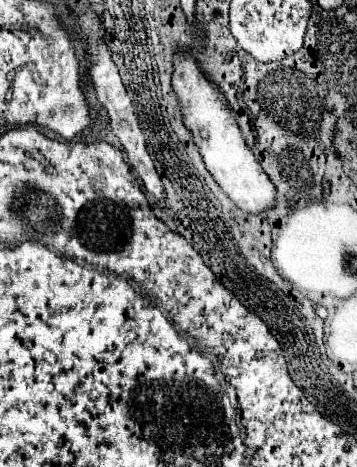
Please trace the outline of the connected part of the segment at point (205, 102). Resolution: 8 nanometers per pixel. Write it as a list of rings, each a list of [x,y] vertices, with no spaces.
[[[175,57],[173,89],[183,107],[183,121],[193,133],[193,139],[203,155],[205,167],[215,177],[219,187],[227,193],[227,197],[247,213],[261,213],[263,209],[271,207],[275,201],[273,183],[261,171],[253,153],[245,145],[235,119],[229,115],[229,105],[225,103],[223,93],[203,77],[195,59]]]

